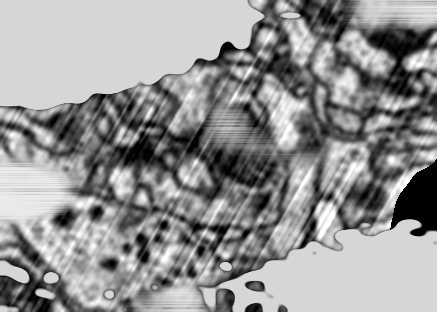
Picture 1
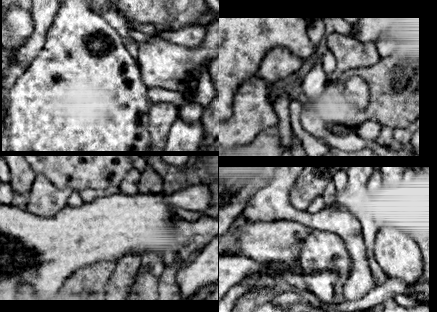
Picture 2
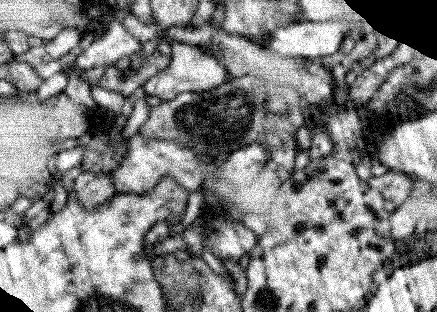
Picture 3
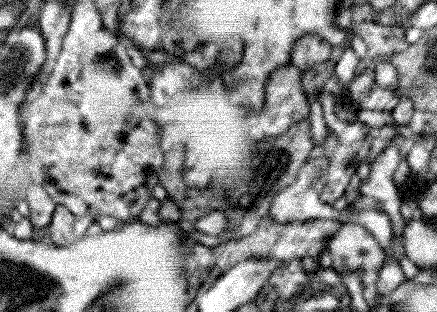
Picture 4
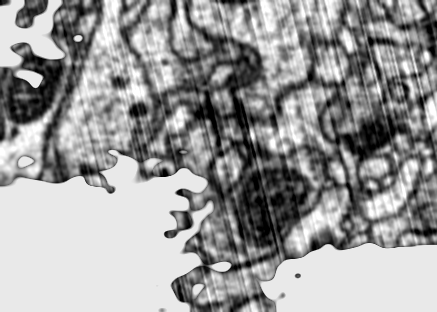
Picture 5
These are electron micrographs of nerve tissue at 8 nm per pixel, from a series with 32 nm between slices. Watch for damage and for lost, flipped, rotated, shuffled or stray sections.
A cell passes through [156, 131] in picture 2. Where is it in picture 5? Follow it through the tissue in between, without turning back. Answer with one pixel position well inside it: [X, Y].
[255, 215]

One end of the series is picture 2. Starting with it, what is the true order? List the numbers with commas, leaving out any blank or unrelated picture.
2, 4, 3, 1, 5

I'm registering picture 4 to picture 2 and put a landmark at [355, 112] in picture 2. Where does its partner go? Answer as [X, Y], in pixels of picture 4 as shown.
[387, 99]

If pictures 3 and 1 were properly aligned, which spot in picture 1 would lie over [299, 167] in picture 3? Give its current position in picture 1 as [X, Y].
[201, 233]

